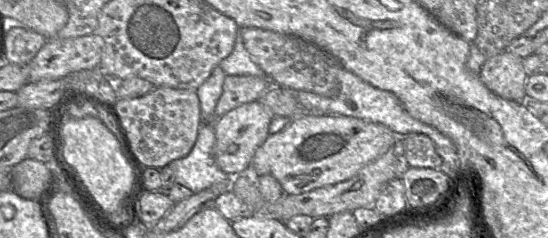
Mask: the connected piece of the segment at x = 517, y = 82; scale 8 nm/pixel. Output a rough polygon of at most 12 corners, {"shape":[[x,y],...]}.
{"shape":[[505,50],[486,60],[480,79],[496,95],[524,103],[523,59]]}

